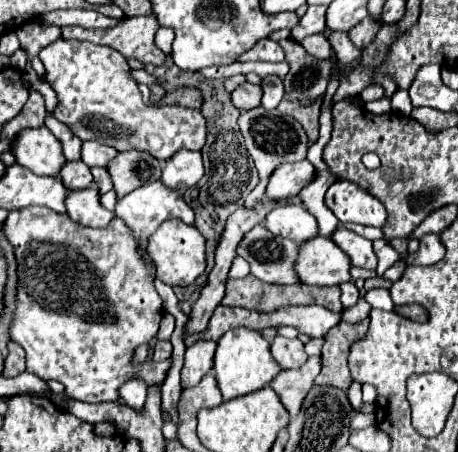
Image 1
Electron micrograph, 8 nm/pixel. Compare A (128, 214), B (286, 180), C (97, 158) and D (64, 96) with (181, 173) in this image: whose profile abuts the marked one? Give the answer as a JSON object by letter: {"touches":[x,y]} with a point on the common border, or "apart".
{"A":{"touches":[170,187]},"B":"apart","C":"apart","D":{"touches":[179,150]}}

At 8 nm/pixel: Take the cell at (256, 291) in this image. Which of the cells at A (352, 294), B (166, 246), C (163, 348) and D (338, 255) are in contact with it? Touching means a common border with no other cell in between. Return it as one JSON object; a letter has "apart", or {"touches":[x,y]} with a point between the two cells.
{"A":{"touches":[340,296]},"B":"apart","C":"apart","D":{"touches":[319,285]}}

